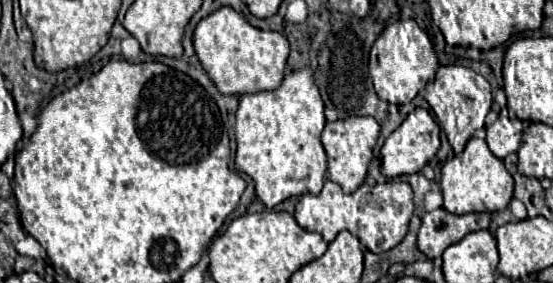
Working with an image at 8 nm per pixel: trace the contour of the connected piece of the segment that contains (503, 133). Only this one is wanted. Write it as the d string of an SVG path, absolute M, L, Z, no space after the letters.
M499 115L498 119L487 127L487 145L491 153L499 159L505 159L511 153L517 153L523 134L522 123Z

